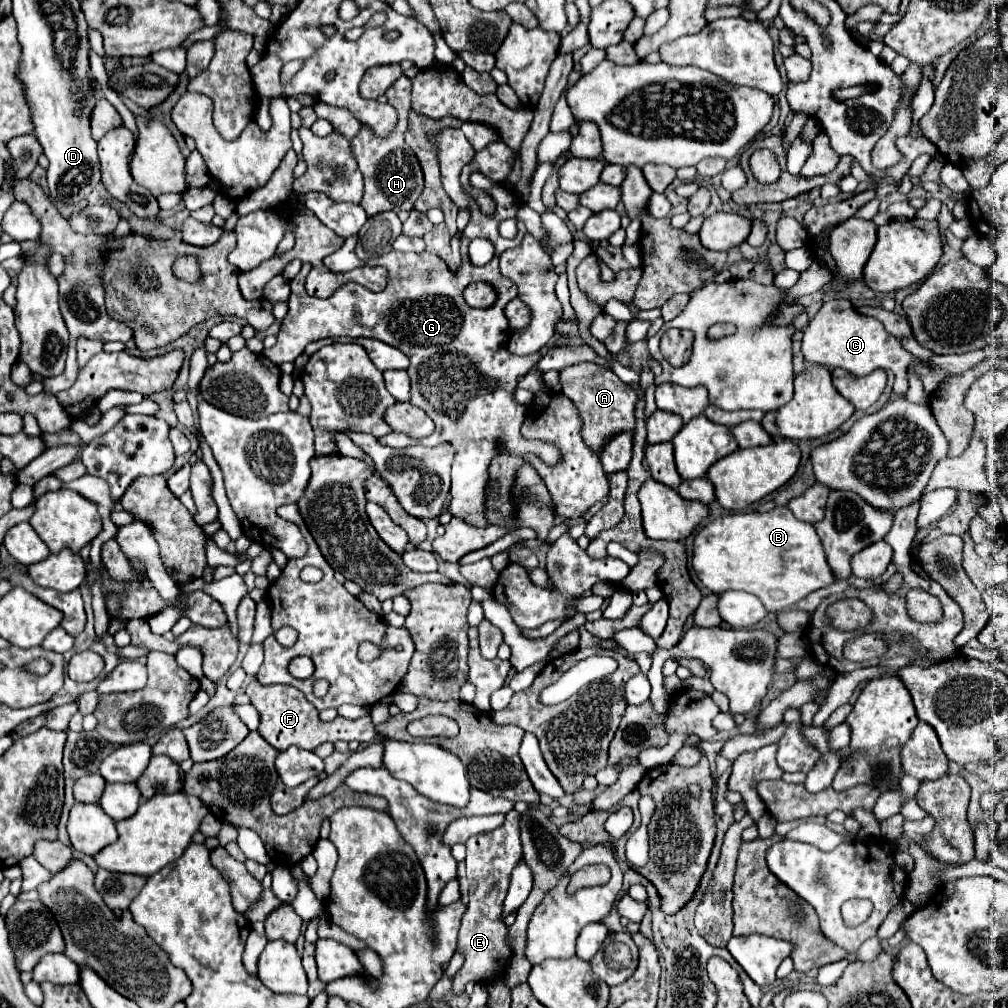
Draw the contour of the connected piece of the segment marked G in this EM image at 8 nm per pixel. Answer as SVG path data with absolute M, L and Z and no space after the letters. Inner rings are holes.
M449 128L445 130L443 134L439 134L439 162L441 162L441 178L443 178L443 188L445 192L449 194L449 198L459 206L459 208L467 208L471 212L471 218L469 218L469 224L467 228L461 232L461 254L463 254L463 266L453 272L453 282L451 282L451 270L447 268L447 264L439 258L439 256L433 256L429 252L421 252L421 254L403 254L403 252L389 252L381 258L375 258L375 260L359 260L357 254L355 254L355 242L357 238L351 236L345 240L345 244L333 252L331 256L325 256L323 262L327 268L335 270L335 272L349 272L357 266L363 266L363 264L371 264L371 266L385 266L389 270L389 284L383 292L375 294L375 292L369 292L367 288L359 286L359 284L345 284L341 286L331 298L327 300L321 300L321 298L313 298L305 292L305 278L311 270L311 264L303 264L301 272L289 282L291 286L291 296L289 296L289 312L287 316L283 318L281 322L281 330L277 334L277 344L273 348L267 348L263 350L263 356L267 356L271 362L275 364L283 364L283 362L295 362L295 358L299 354L303 354L305 346L309 342L315 342L315 340L321 340L321 338L331 338L331 336L349 336L349 338L359 338L359 336L367 336L367 338L375 338L375 340L381 340L389 346L395 346L399 348L403 354L409 356L411 364L407 368L409 376L411 376L411 404L419 406L419 408L425 408L425 412L435 420L435 432L429 436L429 438L423 438L423 440L417 440L417 444L421 446L437 446L441 442L449 442L455 446L457 450L457 456L455 456L455 462L453 462L453 472L451 472L451 502L449 502L449 512L451 516L457 516L461 520L465 520L467 524L471 526L477 526L477 528L485 528L487 526L487 518L485 518L485 512L483 512L483 500L485 500L485 486L489 482L489 462L493 458L493 452L495 452L495 446L497 444L505 444L505 448L513 454L519 454L523 456L525 452L533 452L537 454L541 460L545 462L555 462L559 458L559 452L551 446L551 444L541 444L541 442L531 442L531 440L525 440L519 432L519 426L523 424L525 420L525 406L521 406L515 398L513 398L513 392L517 388L517 378L519 376L525 376L531 368L535 368L537 364L537 356L515 356L511 352L507 352L507 340L509 340L509 324L507 324L507 318L503 314L503 308L509 300L513 300L517 296L517 288L515 288L515 282L507 280L501 272L499 272L499 254L505 252L507 248L515 248L521 244L523 236L527 234L527 228L521 220L517 220L517 228L519 228L519 234L515 240L505 240L499 236L499 222L505 220L505 218L517 218L515 212L519 210L519 194L515 194L513 190L501 186L499 182L493 182L489 180L487 176L483 176L481 172L473 172L471 174L471 184L475 188L483 188L489 196L493 196L497 200L497 212L493 216L485 216L483 212L479 212L477 204L471 200L471 196L467 196L459 184L459 174L461 174L461 168L471 161L475 155L475 150L467 138L463 136L461 129ZM473 238L487 238L495 244L495 256L489 264L485 266L473 266L469 256L467 256L467 246ZM471 282L487 282L495 288L497 292L497 302L491 306L491 308L467 308L467 302L463 298L463 290L471 284ZM541 446L549 446L553 452L555 452L555 458L553 460L547 460L545 456L541 456Z

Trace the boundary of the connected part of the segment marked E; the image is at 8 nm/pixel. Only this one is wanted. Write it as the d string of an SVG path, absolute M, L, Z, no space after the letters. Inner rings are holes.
M511 810L503 826L493 832L479 834L467 840L467 872L469 872L469 904L467 912L461 918L457 952L465 958L461 970L453 978L451 992L461 996L469 982L491 984L495 978L503 976L503 968L511 958L511 948L507 944L507 926L501 920L503 900L511 882L511 872L523 858L521 840L519 840L519 814Z

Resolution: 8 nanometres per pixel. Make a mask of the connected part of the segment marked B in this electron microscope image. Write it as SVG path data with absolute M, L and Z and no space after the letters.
M779 506L763 514L755 514L755 512L753 514L729 514L729 516L721 516L709 522L695 536L693 570L711 592L719 594L727 590L741 590L741 592L755 594L763 602L767 612L789 608L797 604L801 598L805 598L807 594L835 582L813 524L797 520L787 506Z

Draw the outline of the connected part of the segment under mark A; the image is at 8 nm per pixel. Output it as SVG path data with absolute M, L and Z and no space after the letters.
M573 364L571 368L559 370L559 384L561 392L577 406L583 422L581 436L595 454L601 454L603 446L619 432L635 430L635 404L639 396L613 370L599 364Z

